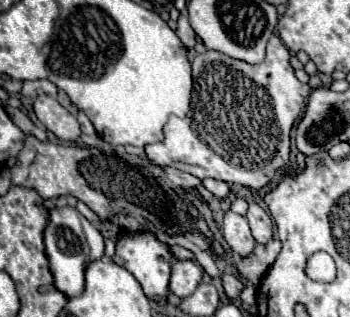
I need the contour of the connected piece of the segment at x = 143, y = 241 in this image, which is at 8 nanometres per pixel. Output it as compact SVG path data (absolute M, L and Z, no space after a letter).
M142 229L142 231L134 231L134 233L120 233L120 237L116 239L116 253L114 253L112 261L116 265L128 269L138 279L138 283L142 285L148 299L160 301L170 295L172 253L170 253L170 247L166 243L162 243L154 231Z

